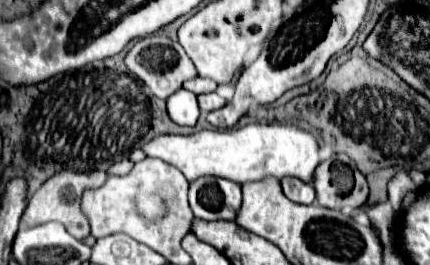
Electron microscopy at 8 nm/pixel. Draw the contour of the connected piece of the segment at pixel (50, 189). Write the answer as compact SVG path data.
M61 170L61 174L55 174L53 178L49 178L49 182L45 182L29 200L21 222L27 226L39 226L45 222L61 222L71 236L75 236L77 240L85 240L91 234L89 228L89 218L85 216L85 212L81 210L81 196L85 190L91 188L99 188L105 184L107 174L105 172L89 172L89 174L81 174L81 172L73 172L73 170Z

